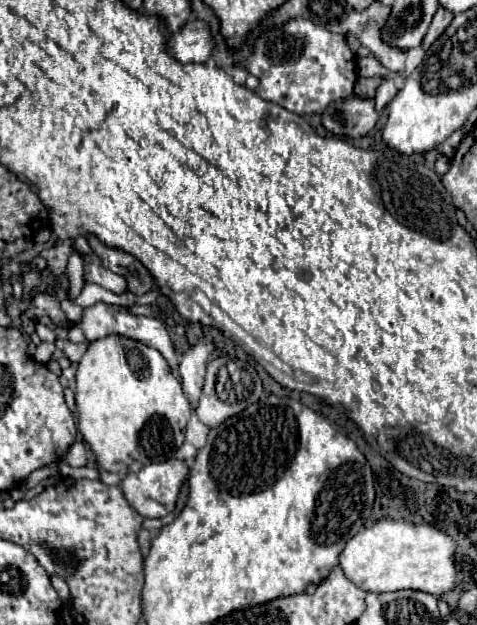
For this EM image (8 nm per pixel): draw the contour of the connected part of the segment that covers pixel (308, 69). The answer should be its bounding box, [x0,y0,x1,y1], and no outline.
[247,19,357,115]

